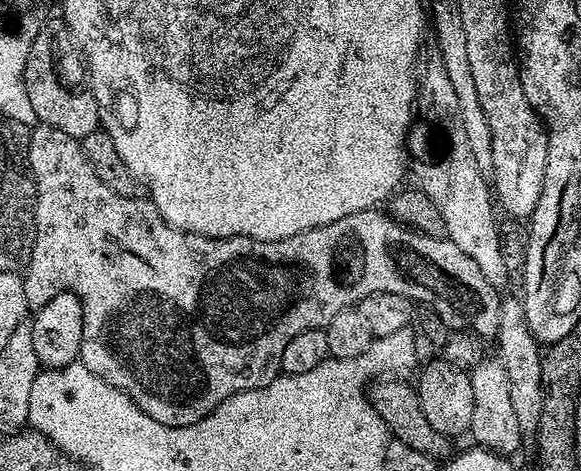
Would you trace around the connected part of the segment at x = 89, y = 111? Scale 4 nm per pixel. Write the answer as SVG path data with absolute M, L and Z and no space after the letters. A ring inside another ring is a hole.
M61 18L45 20L36 33L36 41L32 41L32 49L28 49L28 57L24 61L24 93L28 93L28 102L32 104L33 118L41 126L60 129L60 133L68 133L68 137L81 140L88 133L99 130L98 106L89 90L69 91L58 80L54 72L54 35L50 31L63 30ZM47 27L47 28L46 28ZM50 30L50 31L49 31Z

